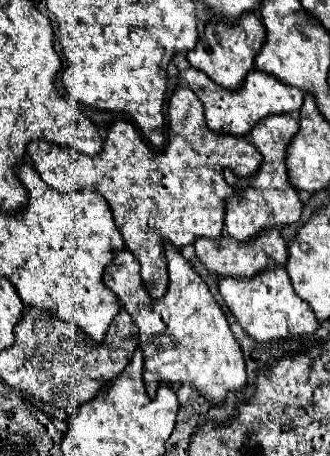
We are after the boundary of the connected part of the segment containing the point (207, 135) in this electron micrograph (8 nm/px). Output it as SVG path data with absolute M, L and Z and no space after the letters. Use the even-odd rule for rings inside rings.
M177 87L169 101L167 143L159 152L149 149L131 123L115 119L97 157L89 157L73 147L53 145L45 139L31 141L27 155L49 187L57 191L71 191L73 185L93 187L105 197L125 245L141 263L147 293L155 299L167 291L163 237L177 249L193 243L197 237L219 239L223 233L225 199L235 193L235 189L225 183L223 169L231 169L239 177L249 177L263 161L247 137L233 139L233 135L213 135L213 131L205 127L201 101L189 87Z

